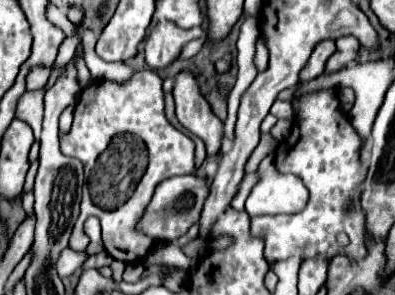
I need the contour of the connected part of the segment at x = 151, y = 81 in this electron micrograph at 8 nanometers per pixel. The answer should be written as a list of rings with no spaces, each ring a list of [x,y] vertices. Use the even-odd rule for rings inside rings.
[[[141,70],[123,84],[113,80],[93,82],[79,96],[73,126],[67,134],[61,136],[61,152],[83,162],[87,180],[69,248],[75,252],[83,252],[87,248],[89,238],[83,232],[83,222],[89,216],[97,216],[101,220],[101,238],[107,254],[125,264],[141,262],[153,244],[151,238],[135,232],[147,200],[151,200],[153,190],[165,178],[195,172],[193,140],[171,126],[165,118],[161,78],[153,70]],[[113,200],[125,202],[115,210],[103,210],[105,204],[111,204]]]

